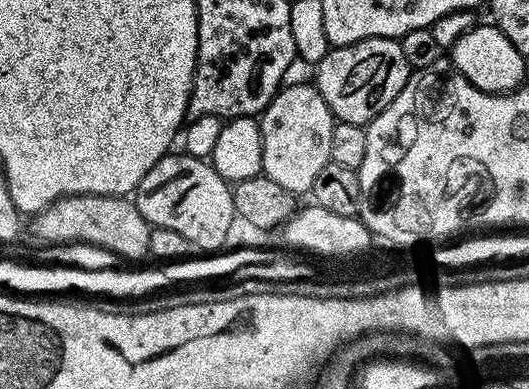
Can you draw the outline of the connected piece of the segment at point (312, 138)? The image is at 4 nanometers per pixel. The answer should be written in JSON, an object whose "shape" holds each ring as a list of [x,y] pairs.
{"shape":[[[283,84],[260,114],[262,173],[290,193],[306,195],[311,192],[316,175],[331,162],[332,127],[336,118],[328,103],[324,103],[317,84],[290,84]]]}

